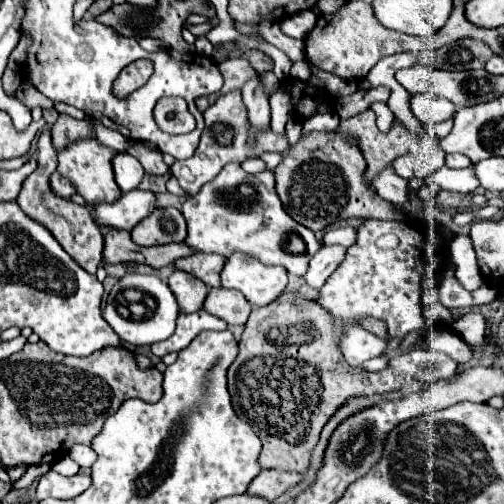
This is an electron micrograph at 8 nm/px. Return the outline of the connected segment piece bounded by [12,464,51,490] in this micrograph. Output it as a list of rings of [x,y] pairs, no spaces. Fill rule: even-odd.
[[[39,464],[39,465],[30,465],[28,466],[27,471],[15,484],[12,485],[12,488],[19,490],[19,488],[27,488],[33,480],[38,479],[40,476],[45,474],[50,470],[51,466],[49,464]]]

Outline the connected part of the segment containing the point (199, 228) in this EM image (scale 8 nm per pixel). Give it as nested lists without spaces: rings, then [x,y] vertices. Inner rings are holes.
[[[239,162],[227,164],[215,180],[205,184],[201,192],[189,196],[181,208],[187,220],[187,244],[199,252],[215,252],[231,256],[235,252],[253,256],[263,264],[279,264],[295,276],[303,276],[309,258],[319,250],[315,234],[297,224],[283,208],[275,190],[275,174],[265,170],[247,174]],[[245,204],[245,208],[241,208]]]

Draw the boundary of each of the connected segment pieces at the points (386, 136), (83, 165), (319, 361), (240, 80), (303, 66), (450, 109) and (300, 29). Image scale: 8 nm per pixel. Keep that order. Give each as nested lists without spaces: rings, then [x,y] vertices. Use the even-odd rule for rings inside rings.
[[[367,108],[365,112],[361,112],[361,114],[353,116],[353,118],[339,120],[339,126],[337,126],[335,132],[343,134],[351,144],[357,144],[357,146],[361,148],[363,158],[367,160],[365,182],[367,182],[367,186],[369,186],[371,190],[375,190],[375,188],[373,188],[373,178],[375,178],[375,176],[379,176],[395,158],[399,158],[399,156],[411,152],[411,148],[415,148],[415,146],[419,144],[419,136],[413,134],[411,130],[407,130],[407,126],[405,126],[403,122],[399,122],[397,118],[393,120],[389,132],[381,132],[381,130],[377,128],[377,114],[375,114],[371,108]]]
[[[81,140],[71,144],[67,150],[58,152],[57,172],[67,178],[75,192],[85,198],[87,204],[111,204],[113,200],[121,198],[121,190],[117,188],[117,182],[113,178],[113,168],[111,168],[111,158],[115,156],[115,150],[101,146],[97,140]]]
[[[285,292],[273,300],[273,304],[253,308],[239,342],[239,356],[229,368],[229,394],[233,408],[241,420],[251,424],[253,432],[263,442],[259,454],[261,468],[291,472],[305,472],[309,454],[319,440],[321,428],[347,398],[359,394],[383,394],[399,390],[403,384],[405,376],[393,368],[369,374],[363,368],[347,366],[347,362],[341,360],[341,352],[337,348],[337,326],[333,320],[329,320],[329,314],[323,308],[317,308],[313,300],[307,300],[297,292]]]
[[[243,56],[229,58],[229,60],[221,62],[219,70],[221,70],[223,78],[225,78],[225,84],[223,84],[223,88],[221,88],[219,94],[229,94],[233,90],[241,90],[247,80],[251,80],[251,78],[257,76],[257,70]]]
[[[305,59],[292,65],[292,78],[301,81],[307,81],[311,76],[309,65]]]
[[[411,96],[411,112],[423,124],[439,124],[455,114],[455,106],[441,96]]]
[[[313,10],[309,12],[299,12],[297,16],[291,16],[289,20],[283,20],[281,22],[281,30],[293,38],[305,38],[311,30],[313,30],[313,24],[317,20],[317,14]]]

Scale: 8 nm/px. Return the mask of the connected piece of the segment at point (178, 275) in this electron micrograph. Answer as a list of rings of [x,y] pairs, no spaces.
[[[175,270],[169,276],[169,288],[173,290],[173,294],[177,298],[181,312],[197,312],[203,308],[203,302],[207,296],[207,286],[199,278],[189,276],[181,270]]]

